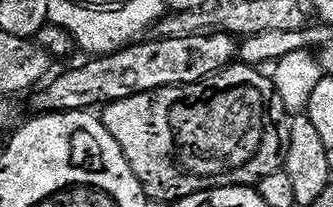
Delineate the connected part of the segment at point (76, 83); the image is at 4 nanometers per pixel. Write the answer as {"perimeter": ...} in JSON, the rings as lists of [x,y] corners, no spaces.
{"perimeter":[[[201,32],[200,35],[190,38],[151,39],[133,42],[127,48],[120,48],[106,56],[85,59],[88,60],[85,64],[80,64],[77,68],[62,73],[61,76],[53,75],[35,93],[37,96],[32,100],[33,106],[36,107],[35,111],[47,114],[96,110],[105,104],[130,98],[134,94],[166,86],[193,84],[210,74],[221,72],[237,59],[237,37],[230,36],[227,32]]]}

